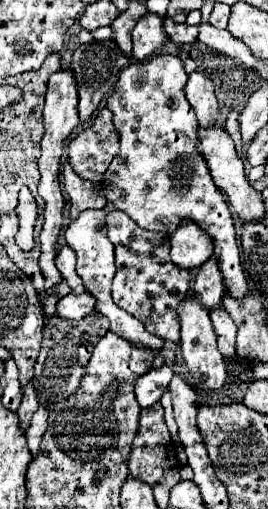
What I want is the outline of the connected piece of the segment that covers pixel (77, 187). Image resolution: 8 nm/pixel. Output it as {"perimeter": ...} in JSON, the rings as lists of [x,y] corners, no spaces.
{"perimeter":[[[69,163],[63,165],[63,179],[65,179],[65,191],[71,201],[71,207],[69,207],[71,219],[77,219],[77,215],[85,209],[103,209],[105,207],[107,199],[101,193],[101,185],[85,181],[79,175],[75,175],[73,169],[69,167]]]}

